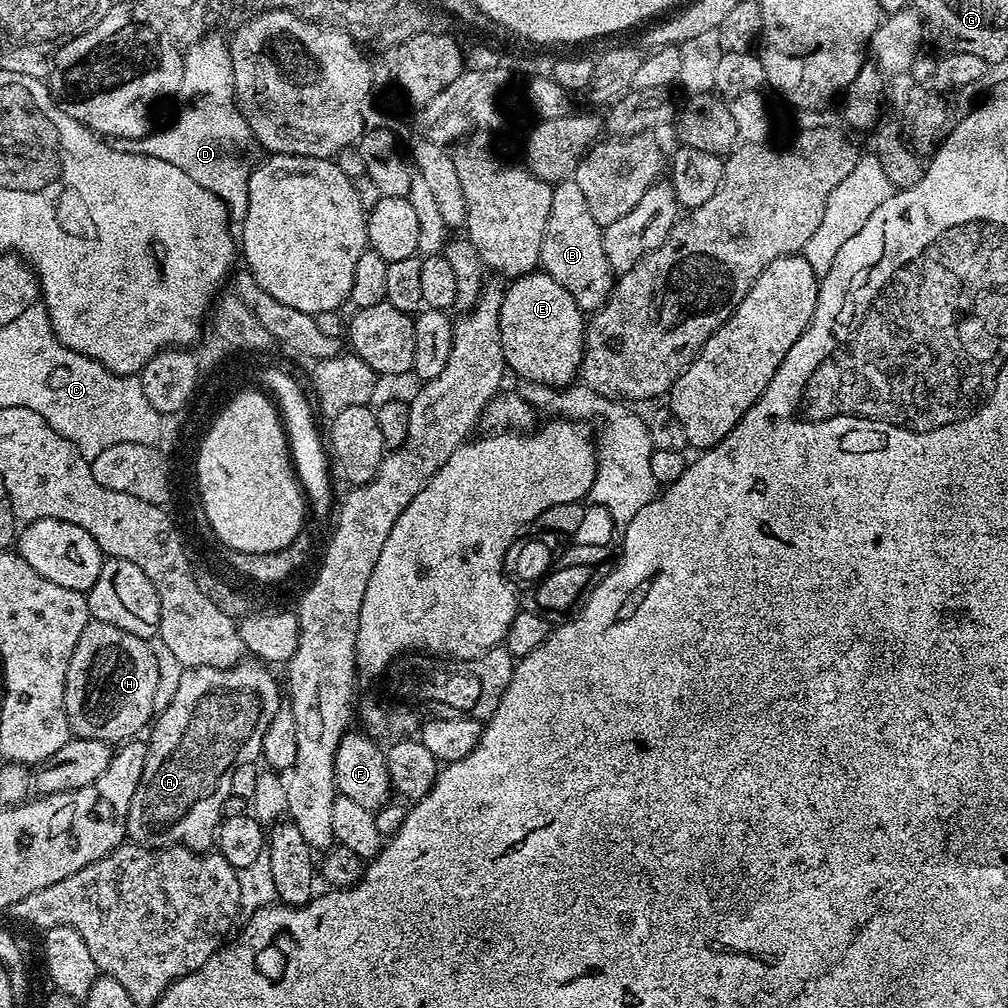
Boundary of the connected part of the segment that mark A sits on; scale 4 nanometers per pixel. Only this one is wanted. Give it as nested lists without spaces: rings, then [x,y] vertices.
[[[241,662],[233,668],[185,668],[182,678],[178,678],[178,690],[174,690],[170,706],[155,717],[150,728],[152,737],[146,740],[148,753],[128,815],[127,839],[131,843],[151,849],[183,846],[208,850],[213,847],[222,819],[222,804],[232,794],[230,778],[234,778],[238,765],[251,764],[263,753],[266,730],[282,706],[282,688],[268,673],[271,671],[263,663],[248,663]]]

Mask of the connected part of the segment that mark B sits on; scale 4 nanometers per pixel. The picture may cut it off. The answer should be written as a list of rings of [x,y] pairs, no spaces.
[[[574,178],[561,180],[553,187],[550,218],[546,218],[539,267],[572,295],[585,314],[595,312],[610,298],[614,273],[606,258],[604,233],[600,224],[594,222],[590,206],[586,206],[586,198]]]

